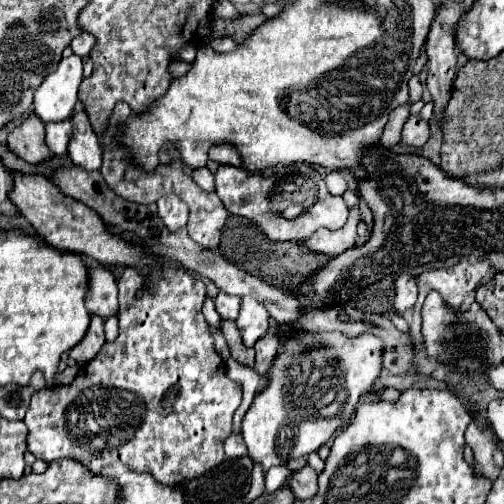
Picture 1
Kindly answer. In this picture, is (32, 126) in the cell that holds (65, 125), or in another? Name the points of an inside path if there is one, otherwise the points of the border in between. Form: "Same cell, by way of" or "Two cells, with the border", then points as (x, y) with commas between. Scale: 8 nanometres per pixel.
Two cells, with the border (45, 125), (46, 144), (48, 145), (48, 148), (56, 155), (56, 158)

